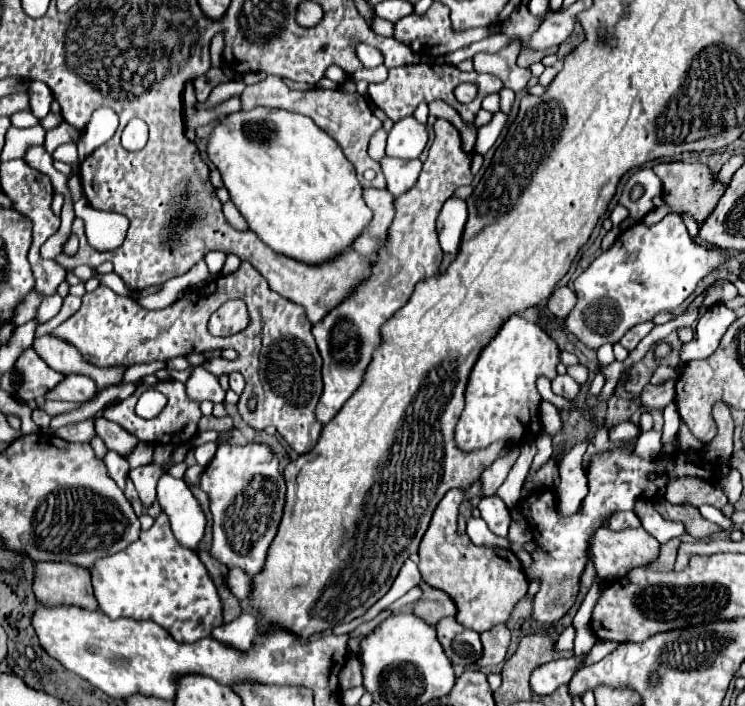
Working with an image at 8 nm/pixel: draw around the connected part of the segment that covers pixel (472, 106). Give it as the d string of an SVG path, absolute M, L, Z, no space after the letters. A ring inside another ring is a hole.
M425 63L425 65L405 65L405 67L397 67L397 69L389 69L389 77L383 83L375 83L369 85L369 95L371 99L377 103L379 109L383 109L387 113L389 119L399 121L401 117L413 115L413 111L417 109L419 103L429 103L429 101L445 101L447 105L451 105L463 119L463 123L467 125L475 125L475 115L481 109L481 101L485 95L489 93L497 93L501 91L503 83L499 81L499 77L495 75L481 75L481 73L463 73L459 69L455 69L455 65L443 63L443 65L435 65L435 63ZM461 83L475 83L477 85L477 97L471 103L459 103L453 95L455 87Z

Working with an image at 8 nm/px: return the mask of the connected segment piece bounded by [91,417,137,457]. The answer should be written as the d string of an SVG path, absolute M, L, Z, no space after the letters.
M93 417L91 419L95 423L95 431L97 435L105 441L107 449L111 451L119 451L119 455L127 455L135 445L137 445L137 439L131 437L125 429L121 429L117 423L113 421L107 421L105 417Z

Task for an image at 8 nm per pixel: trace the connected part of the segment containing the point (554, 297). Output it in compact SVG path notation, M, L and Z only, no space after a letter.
M555 287L555 291L547 299L547 309L553 315L565 319L571 313L571 309L575 307L575 301L577 301L575 291L571 291L569 287Z

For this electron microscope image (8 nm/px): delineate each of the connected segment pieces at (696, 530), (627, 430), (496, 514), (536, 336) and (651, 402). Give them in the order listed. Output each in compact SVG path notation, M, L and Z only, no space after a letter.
M655 499L653 501L653 507L665 517L665 519L679 519L685 523L687 527L687 533L693 535L695 539L703 539L703 537L709 537L713 533L719 531L719 527L707 519L701 517L699 509L693 507L693 505L673 505L669 503L667 499Z
M623 421L623 423L615 425L615 429L611 431L611 435L613 433L621 433L621 441L629 441L629 439L633 439L633 437L639 435L639 429L637 429L637 425L633 425L629 421Z
M491 495L491 497L483 497L479 501L479 511L481 511L481 519L489 525L489 529L495 533L495 535L501 535L505 537L507 531L509 531L509 509L505 507L505 503L497 497L497 495Z
M511 315L499 327L497 335L483 347L483 351L479 353L471 369L467 389L465 389L465 409L455 427L457 449L463 453L471 453L471 451L487 449L491 443L497 443L497 441L505 441L509 447L521 447L533 441L541 433L541 421L539 421L541 395L535 383L539 377L547 377L547 379L557 377L559 355L561 355L561 349L543 329L539 329L535 323L525 321L521 315Z
M667 379L667 381L659 383L659 385L647 383L643 387L643 393L641 393L643 405L647 409L663 409L675 397L675 381L677 379Z

